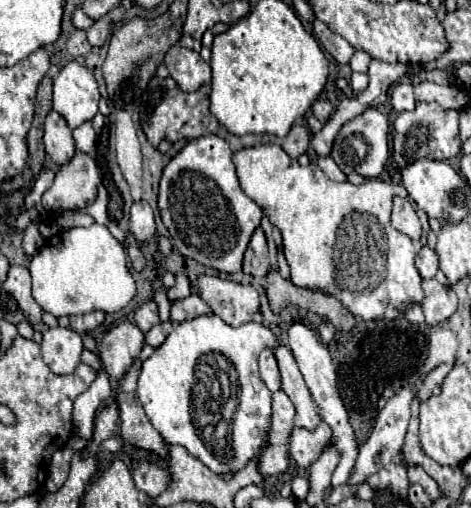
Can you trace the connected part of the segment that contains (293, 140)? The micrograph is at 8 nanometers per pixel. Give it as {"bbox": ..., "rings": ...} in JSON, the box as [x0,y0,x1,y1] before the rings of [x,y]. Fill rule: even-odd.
{"bbox":[281,126,311,158],"rings":[[[293,126],[289,130],[289,134],[281,140],[281,148],[291,156],[291,158],[299,158],[307,148],[309,148],[309,140],[311,140],[311,134],[305,126]]]}

